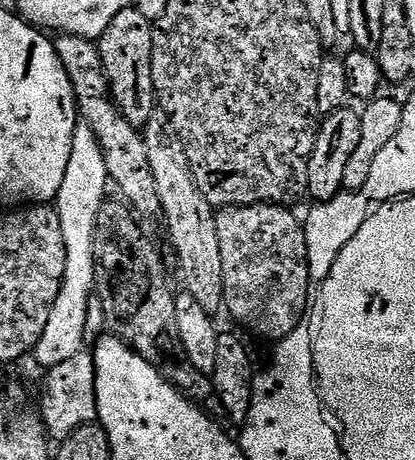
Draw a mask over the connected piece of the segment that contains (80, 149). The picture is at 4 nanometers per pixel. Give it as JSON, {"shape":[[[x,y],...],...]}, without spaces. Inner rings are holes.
{"shape":[[[78,121],[75,136],[71,140],[71,160],[67,160],[67,176],[63,176],[63,188],[59,188],[55,203],[59,224],[63,224],[67,272],[55,300],[51,320],[47,320],[47,328],[35,351],[35,357],[42,362],[42,367],[63,364],[63,360],[71,360],[71,356],[82,353],[85,325],[89,322],[89,293],[95,290],[97,273],[95,228],[101,205],[107,200],[105,189],[110,189],[110,186],[107,160],[103,160],[103,148],[99,148],[99,140],[89,125]]]}

